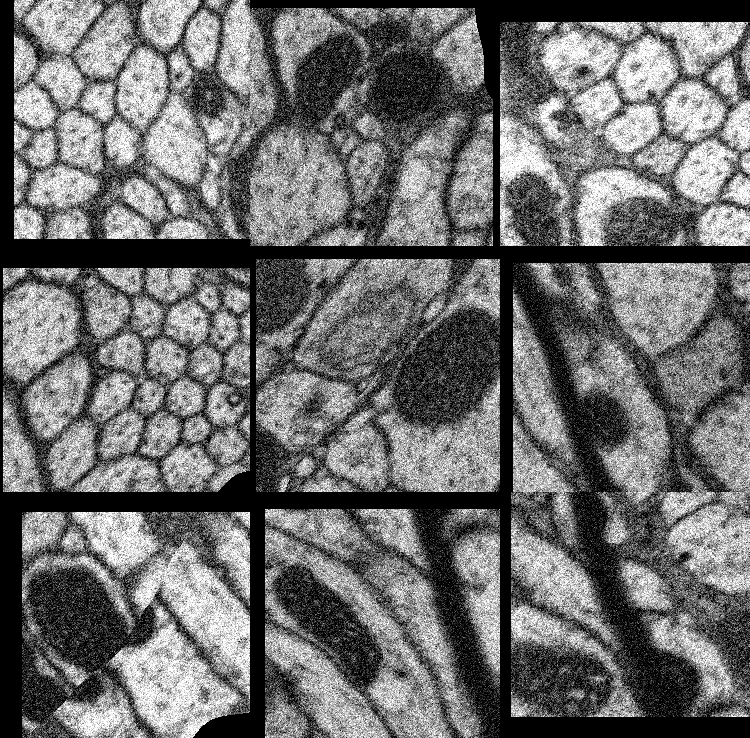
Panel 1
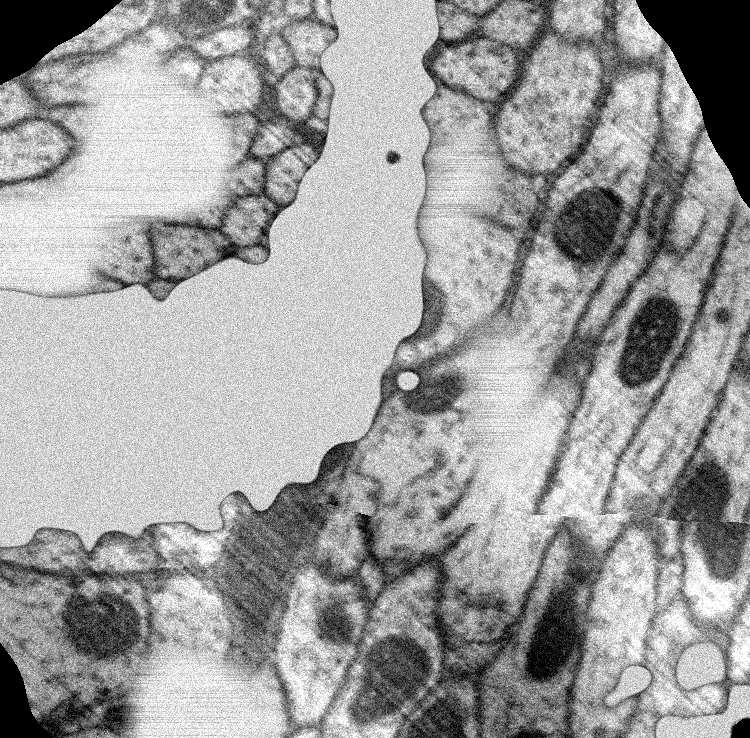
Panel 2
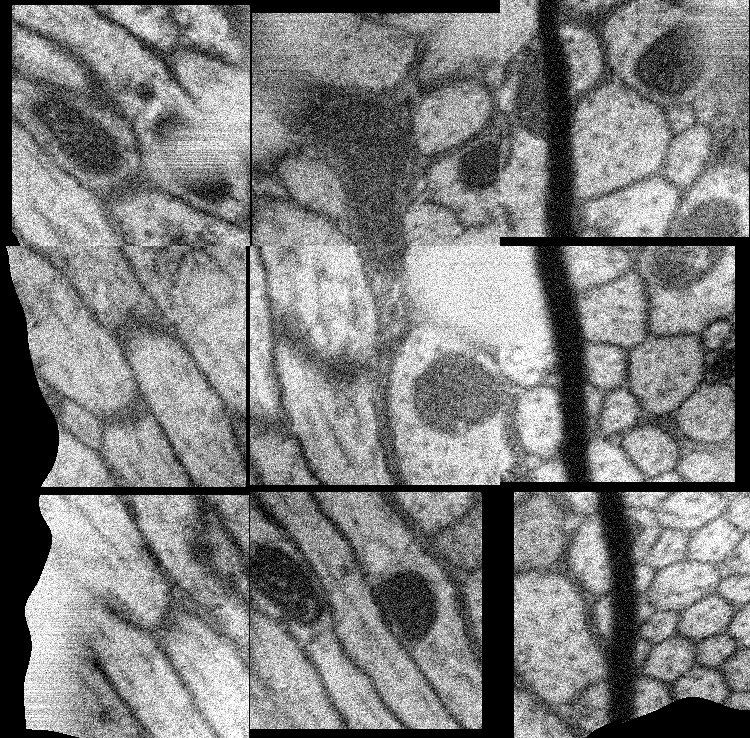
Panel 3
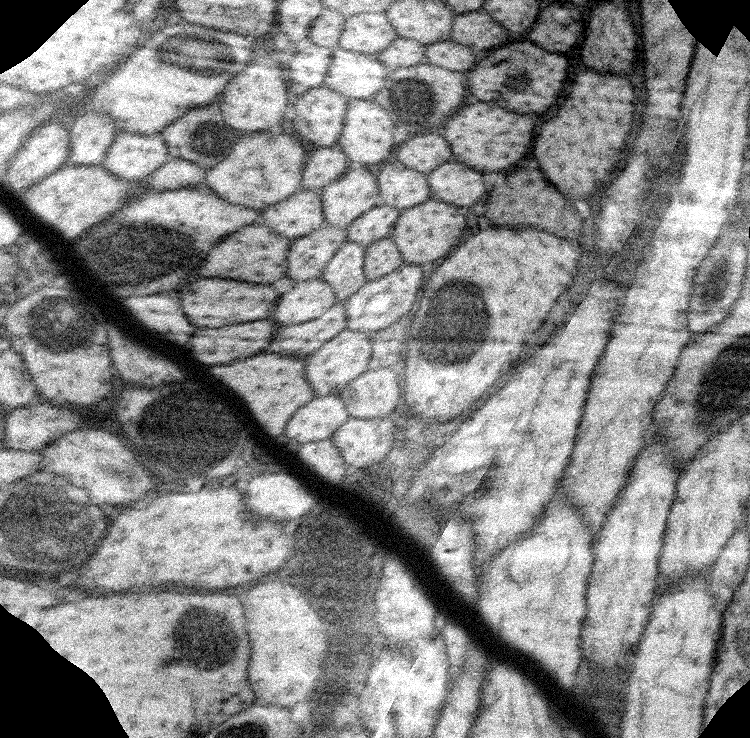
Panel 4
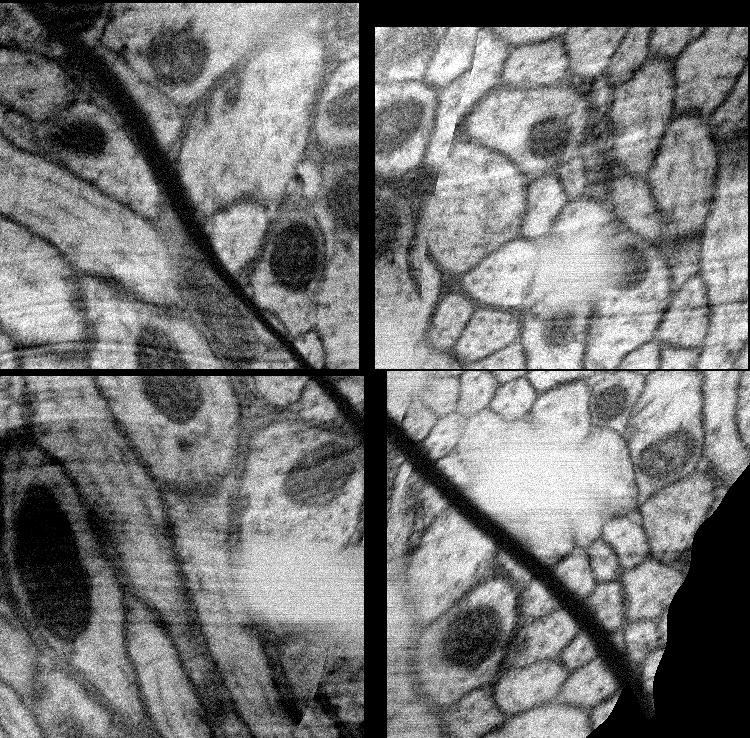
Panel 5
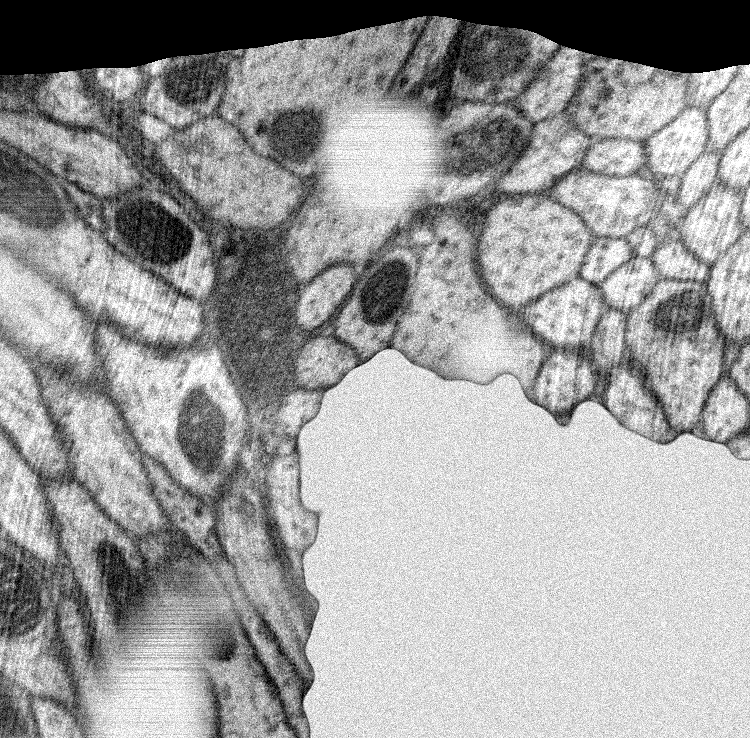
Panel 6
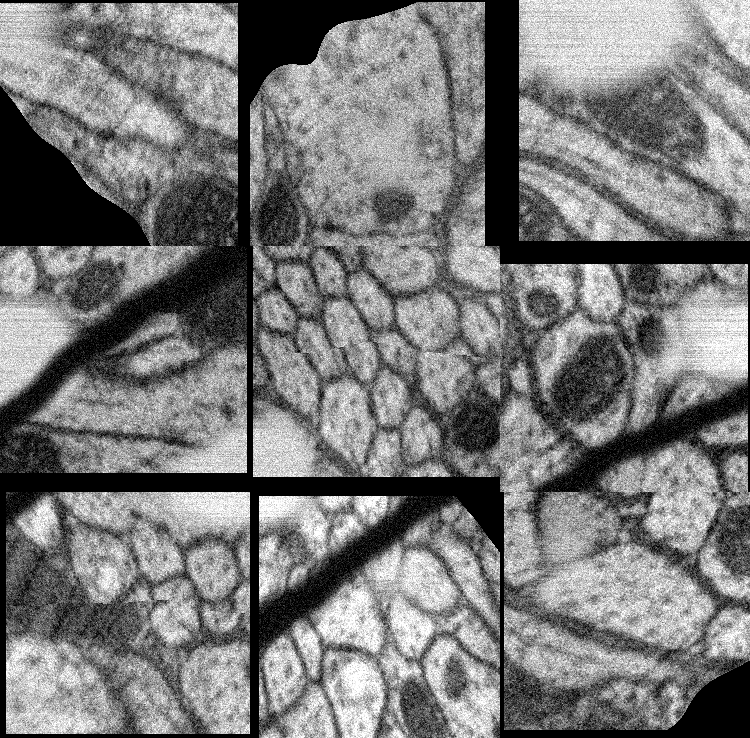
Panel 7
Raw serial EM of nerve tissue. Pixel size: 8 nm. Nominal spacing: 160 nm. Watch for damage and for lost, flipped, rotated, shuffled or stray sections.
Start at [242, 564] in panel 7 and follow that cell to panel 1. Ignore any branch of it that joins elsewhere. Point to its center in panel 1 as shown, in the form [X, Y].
[724, 76]

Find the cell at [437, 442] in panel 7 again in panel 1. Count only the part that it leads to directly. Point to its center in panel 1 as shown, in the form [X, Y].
[69, 232]

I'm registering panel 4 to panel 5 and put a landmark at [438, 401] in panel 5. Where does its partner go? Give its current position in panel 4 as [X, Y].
[355, 263]

